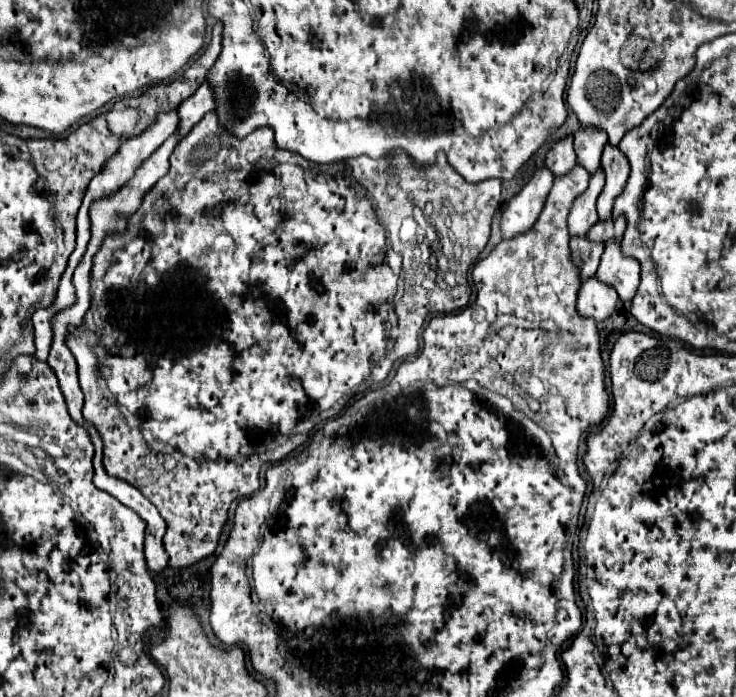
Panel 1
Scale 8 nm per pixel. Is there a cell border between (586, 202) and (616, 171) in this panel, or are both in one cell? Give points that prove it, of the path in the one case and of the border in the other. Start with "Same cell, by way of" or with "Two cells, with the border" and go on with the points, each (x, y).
Two cells, with the border (599, 220), (596, 204), (599, 195), (601, 194), (603, 187), (605, 186), (606, 181), (605, 172), (603, 171), (603, 168), (600, 166)

